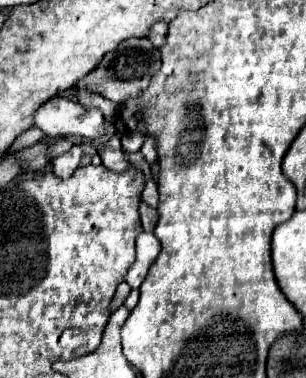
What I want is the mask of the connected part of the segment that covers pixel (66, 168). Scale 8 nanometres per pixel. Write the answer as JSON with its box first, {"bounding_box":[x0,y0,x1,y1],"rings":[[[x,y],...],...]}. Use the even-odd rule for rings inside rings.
{"bounding_box":[53,144,83,178],"rings":[[[73,144],[69,152],[57,156],[57,158],[53,160],[53,172],[57,172],[59,178],[67,178],[67,176],[71,176],[73,170],[79,166],[81,158],[83,158],[83,148],[81,148],[81,144]]]}

